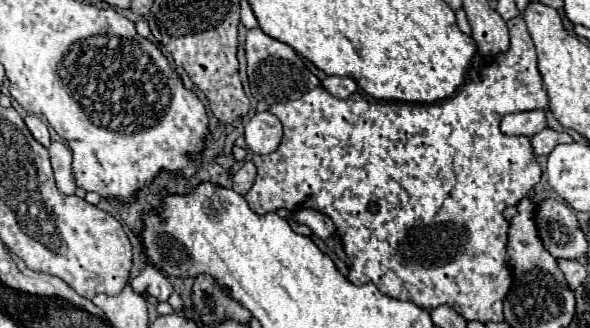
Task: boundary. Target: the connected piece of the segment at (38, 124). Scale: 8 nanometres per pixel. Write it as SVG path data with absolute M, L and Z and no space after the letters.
M28 115L24 121L26 121L26 127L30 129L30 133L34 135L34 139L36 139L38 143L42 143L44 147L48 147L48 143L50 143L48 125L46 125L40 117L36 117L36 115Z

